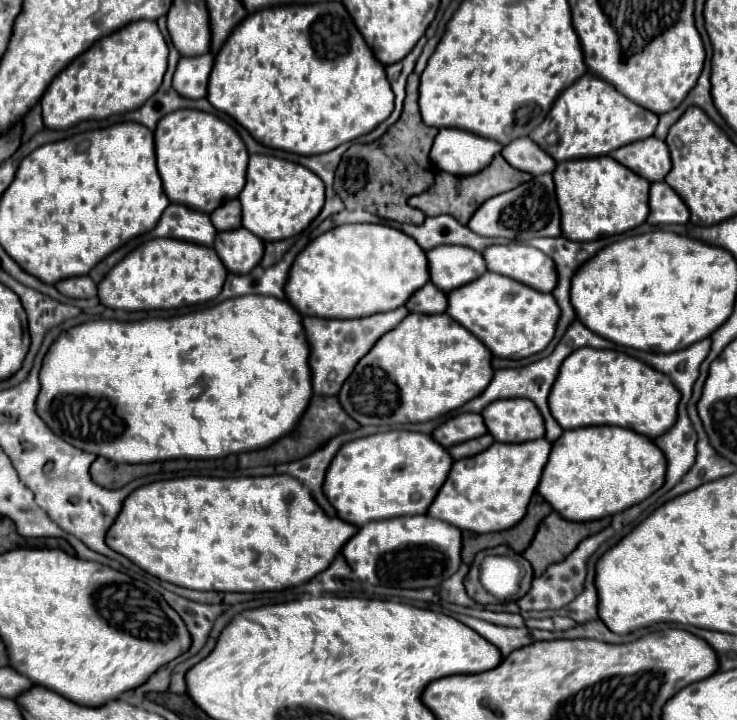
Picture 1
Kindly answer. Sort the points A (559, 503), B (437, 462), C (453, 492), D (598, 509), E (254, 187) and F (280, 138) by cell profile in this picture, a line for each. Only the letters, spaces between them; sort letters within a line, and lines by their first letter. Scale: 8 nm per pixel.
A D
B
C
E
F

